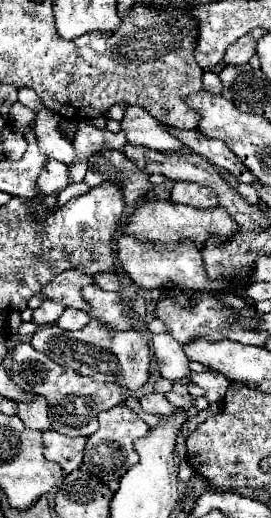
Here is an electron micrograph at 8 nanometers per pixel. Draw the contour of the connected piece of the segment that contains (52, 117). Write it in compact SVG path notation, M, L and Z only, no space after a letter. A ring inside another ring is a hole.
M44 108L36 116L34 134L40 144L40 150L48 158L54 158L54 160L70 166L76 162L78 154L76 154L74 144L68 138L64 138L62 134L58 134L58 124L60 124L60 116L56 112L52 112L50 108Z

